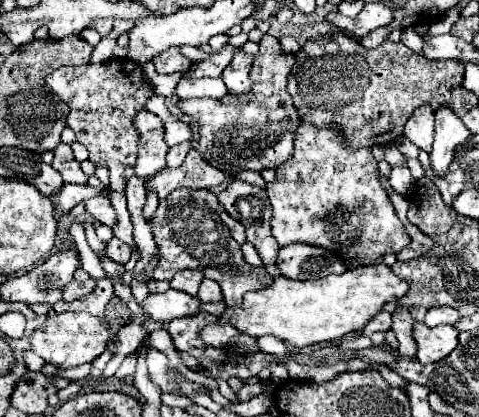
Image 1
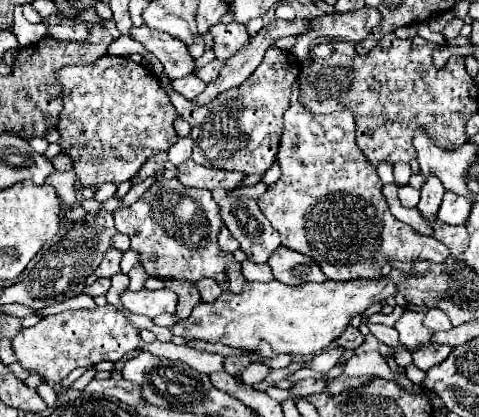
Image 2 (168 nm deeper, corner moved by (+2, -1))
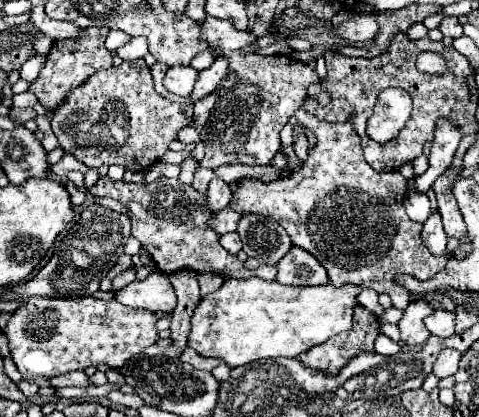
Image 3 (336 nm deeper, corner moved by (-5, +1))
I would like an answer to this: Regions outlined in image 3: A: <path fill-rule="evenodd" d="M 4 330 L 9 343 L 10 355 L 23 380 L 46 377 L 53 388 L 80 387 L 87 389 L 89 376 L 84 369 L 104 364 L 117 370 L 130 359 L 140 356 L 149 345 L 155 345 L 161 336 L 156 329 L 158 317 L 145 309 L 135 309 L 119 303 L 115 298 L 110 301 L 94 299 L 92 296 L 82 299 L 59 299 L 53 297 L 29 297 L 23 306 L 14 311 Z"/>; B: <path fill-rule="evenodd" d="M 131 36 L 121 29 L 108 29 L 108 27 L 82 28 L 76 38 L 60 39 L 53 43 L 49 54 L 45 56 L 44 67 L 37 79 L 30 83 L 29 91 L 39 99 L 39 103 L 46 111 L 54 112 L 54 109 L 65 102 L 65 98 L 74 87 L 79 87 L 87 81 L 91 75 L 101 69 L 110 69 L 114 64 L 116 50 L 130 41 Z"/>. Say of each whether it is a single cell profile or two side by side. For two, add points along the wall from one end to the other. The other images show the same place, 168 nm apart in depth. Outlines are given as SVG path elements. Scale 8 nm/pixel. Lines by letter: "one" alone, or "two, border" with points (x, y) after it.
A: two, border (83, 371), (65, 372), (62, 375), (53, 376), (48, 379)
B: two, border (110, 30), (106, 34), (104, 45), (113, 53)

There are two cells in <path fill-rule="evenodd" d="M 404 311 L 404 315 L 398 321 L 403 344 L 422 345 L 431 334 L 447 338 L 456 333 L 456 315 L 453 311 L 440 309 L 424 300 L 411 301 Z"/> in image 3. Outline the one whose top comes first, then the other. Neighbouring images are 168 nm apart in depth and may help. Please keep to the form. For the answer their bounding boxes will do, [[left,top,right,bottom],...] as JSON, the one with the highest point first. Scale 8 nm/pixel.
[[398,300,435,345],[424,306,456,338]]

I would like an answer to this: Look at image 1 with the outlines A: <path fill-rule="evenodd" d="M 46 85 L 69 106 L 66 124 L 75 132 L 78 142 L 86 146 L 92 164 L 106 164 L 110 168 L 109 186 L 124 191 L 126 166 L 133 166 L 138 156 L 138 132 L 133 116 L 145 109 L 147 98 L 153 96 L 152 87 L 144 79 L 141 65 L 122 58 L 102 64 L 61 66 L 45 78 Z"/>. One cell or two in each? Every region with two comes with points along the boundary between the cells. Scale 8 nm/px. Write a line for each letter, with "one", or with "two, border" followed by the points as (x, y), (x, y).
A: one

